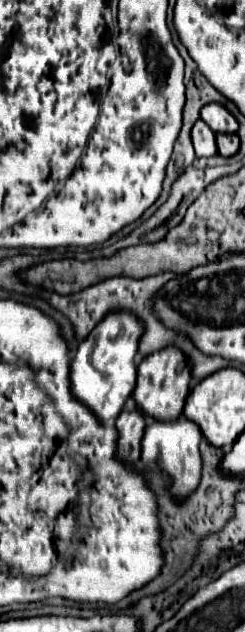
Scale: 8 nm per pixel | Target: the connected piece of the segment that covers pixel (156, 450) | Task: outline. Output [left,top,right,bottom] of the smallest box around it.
[142,415,202,497]

